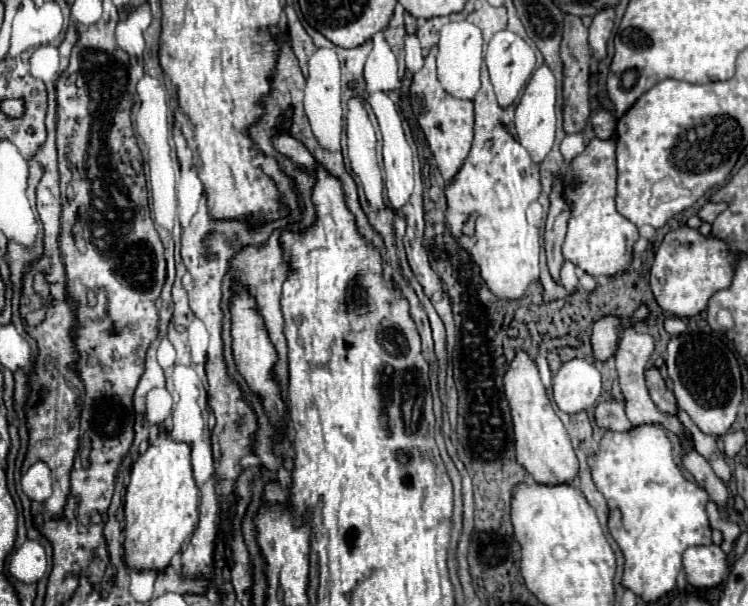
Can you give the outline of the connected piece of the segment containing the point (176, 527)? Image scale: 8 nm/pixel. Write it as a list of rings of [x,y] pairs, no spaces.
[[[160,434],[156,442],[138,458],[130,472],[130,484],[126,488],[124,498],[126,510],[126,526],[124,526],[124,562],[128,568],[138,572],[142,570],[156,570],[164,572],[170,566],[170,560],[182,546],[190,540],[198,526],[198,488],[192,478],[192,464],[190,464],[190,446],[184,442],[172,442],[168,434]]]

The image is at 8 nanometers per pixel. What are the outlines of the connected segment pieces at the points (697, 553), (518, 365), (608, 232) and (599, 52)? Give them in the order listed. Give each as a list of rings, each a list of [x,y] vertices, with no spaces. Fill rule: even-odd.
[[[692,546],[682,556],[688,582],[698,590],[716,588],[728,574],[726,554],[720,546]]]
[[[522,350],[516,352],[510,368],[504,374],[504,392],[512,412],[514,440],[516,440],[516,460],[526,468],[526,472],[540,484],[564,484],[572,482],[578,476],[578,460],[568,438],[568,432],[562,420],[556,416],[546,388],[540,380],[538,366]]]
[[[592,138],[586,144],[586,150],[582,154],[578,154],[576,158],[572,158],[564,166],[564,172],[562,172],[562,186],[564,186],[562,198],[570,206],[568,234],[566,234],[566,240],[562,246],[562,254],[566,260],[580,266],[584,272],[588,272],[594,278],[624,274],[630,260],[632,260],[632,246],[638,240],[638,228],[630,220],[626,220],[622,214],[618,214],[618,210],[614,206],[614,198],[616,198],[616,156],[614,156],[614,150],[616,150],[616,138],[612,138],[612,140]]]
[[[606,6],[602,10],[598,10],[594,14],[594,20],[590,24],[590,46],[592,46],[592,56],[594,60],[602,60],[606,56],[606,42],[610,38],[610,32],[612,32],[612,26],[614,26],[614,8],[612,6]]]

